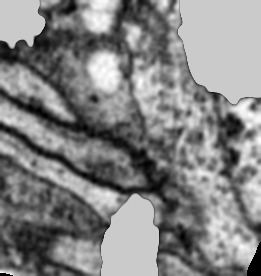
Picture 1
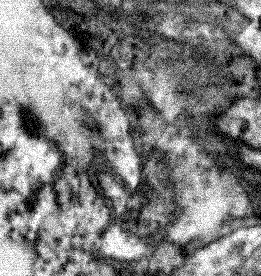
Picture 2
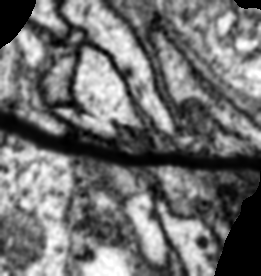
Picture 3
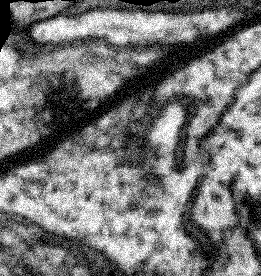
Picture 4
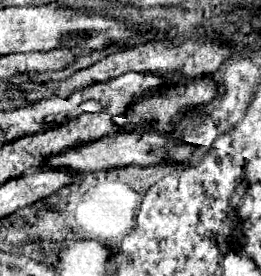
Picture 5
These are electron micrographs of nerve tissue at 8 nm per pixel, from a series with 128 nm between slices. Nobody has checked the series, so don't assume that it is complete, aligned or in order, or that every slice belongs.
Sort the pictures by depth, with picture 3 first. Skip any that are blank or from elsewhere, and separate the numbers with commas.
3, 5, 1, 2, 4

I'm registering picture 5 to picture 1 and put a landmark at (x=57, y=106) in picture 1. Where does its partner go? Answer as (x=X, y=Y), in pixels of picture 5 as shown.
(x=74, y=161)

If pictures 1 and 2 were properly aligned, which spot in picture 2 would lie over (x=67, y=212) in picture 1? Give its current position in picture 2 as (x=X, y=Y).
(x=176, y=18)

